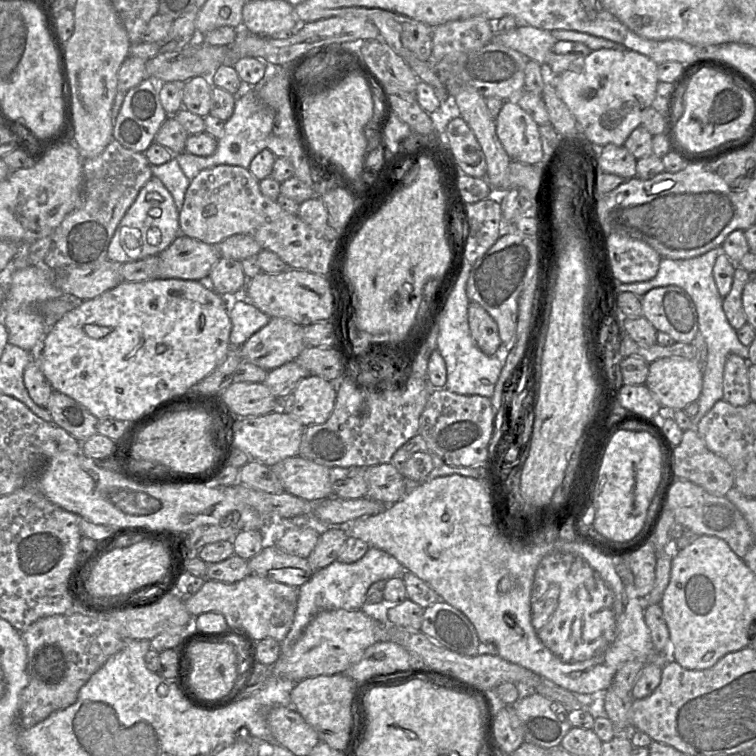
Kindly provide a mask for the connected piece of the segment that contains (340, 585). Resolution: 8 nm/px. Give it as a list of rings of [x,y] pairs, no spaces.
[[[370,547],[358,561],[350,564],[334,561],[327,567],[315,571],[311,578],[298,588],[298,601],[292,626],[281,643],[281,656],[286,656],[310,621],[321,611],[360,610],[366,600],[369,587],[379,580],[401,576],[404,567],[387,552]]]

